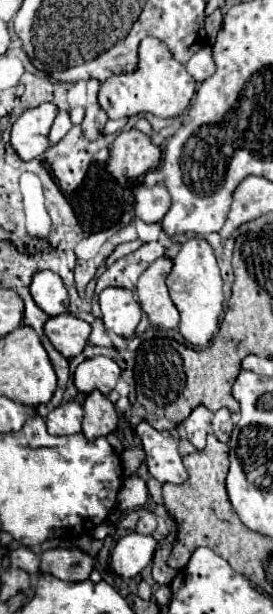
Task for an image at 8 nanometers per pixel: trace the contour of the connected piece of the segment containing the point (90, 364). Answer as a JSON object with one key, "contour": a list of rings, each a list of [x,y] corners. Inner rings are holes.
{"contour":[[[102,355],[92,357],[92,359],[82,361],[76,367],[74,385],[82,393],[90,393],[92,389],[98,389],[104,395],[108,395],[114,389],[120,373],[122,373],[120,367],[110,357],[102,357]]]}

